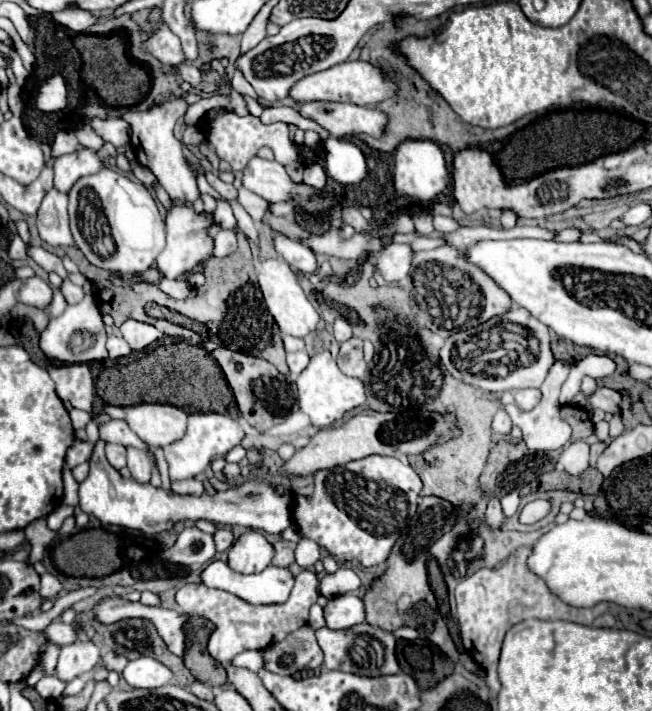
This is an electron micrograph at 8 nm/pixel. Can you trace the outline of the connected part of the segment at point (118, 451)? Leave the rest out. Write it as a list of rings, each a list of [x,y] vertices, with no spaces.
[[[106,444],[104,446],[104,452],[106,452],[106,458],[108,458],[108,462],[116,468],[116,470],[120,470],[122,466],[126,466],[126,448],[124,446],[120,446],[120,444]]]

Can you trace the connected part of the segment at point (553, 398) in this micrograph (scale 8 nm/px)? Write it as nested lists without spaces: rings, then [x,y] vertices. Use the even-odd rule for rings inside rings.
[[[556,360],[556,364],[550,368],[550,374],[548,378],[544,380],[544,386],[542,386],[542,402],[532,410],[532,412],[520,412],[520,414],[514,414],[514,404],[506,404],[504,410],[508,412],[508,416],[512,418],[514,426],[518,426],[524,434],[524,442],[526,446],[530,448],[530,452],[552,452],[552,450],[558,450],[562,448],[568,440],[570,440],[570,426],[568,422],[562,420],[560,415],[560,409],[562,404],[558,400],[558,394],[560,394],[560,386],[564,384],[566,376],[568,376],[568,370],[570,370],[570,364],[568,362],[562,362],[562,360]]]

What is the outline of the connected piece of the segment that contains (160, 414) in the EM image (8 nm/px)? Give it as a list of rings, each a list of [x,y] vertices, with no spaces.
[[[138,404],[124,408],[128,428],[150,446],[168,446],[184,436],[188,416],[170,404]]]

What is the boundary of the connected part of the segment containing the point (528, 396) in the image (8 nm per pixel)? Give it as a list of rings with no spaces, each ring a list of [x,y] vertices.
[[[526,388],[526,390],[516,390],[516,406],[520,410],[532,410],[540,402],[540,390],[536,388]]]

